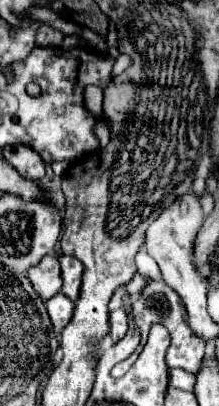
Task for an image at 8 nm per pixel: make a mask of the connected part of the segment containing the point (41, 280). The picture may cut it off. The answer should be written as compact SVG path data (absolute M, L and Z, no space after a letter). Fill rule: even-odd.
M49 253L39 265L27 271L29 281L41 299L51 299L61 291L61 269L57 265L57 255Z

